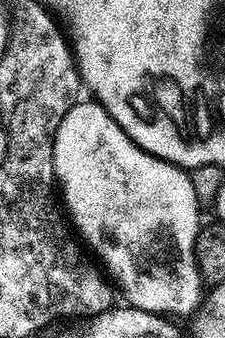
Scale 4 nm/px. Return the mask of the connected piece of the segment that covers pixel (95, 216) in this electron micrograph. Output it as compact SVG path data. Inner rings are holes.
M78 100L67 111L54 136L54 175L63 198L64 212L80 240L97 252L96 260L104 266L120 296L122 293L132 308L188 318L197 312L203 300L203 278L197 268L197 234L203 228L203 220L190 174L180 165L154 157L151 161L153 189L149 185L129 181L129 169L146 160L147 154L126 135L119 123L115 123L115 119L111 119L100 101L88 100Z

